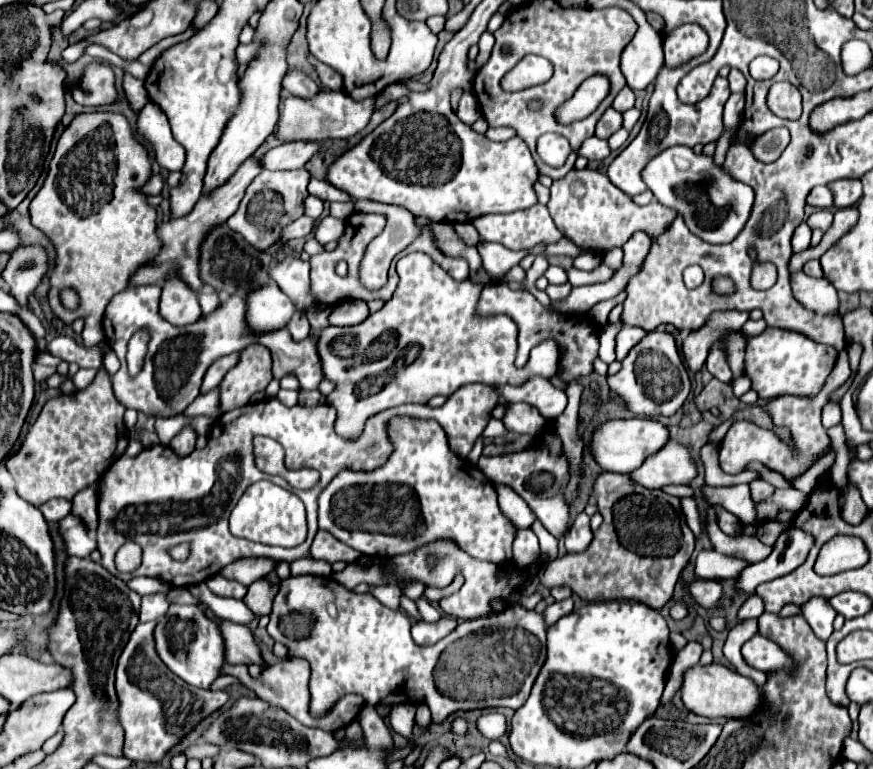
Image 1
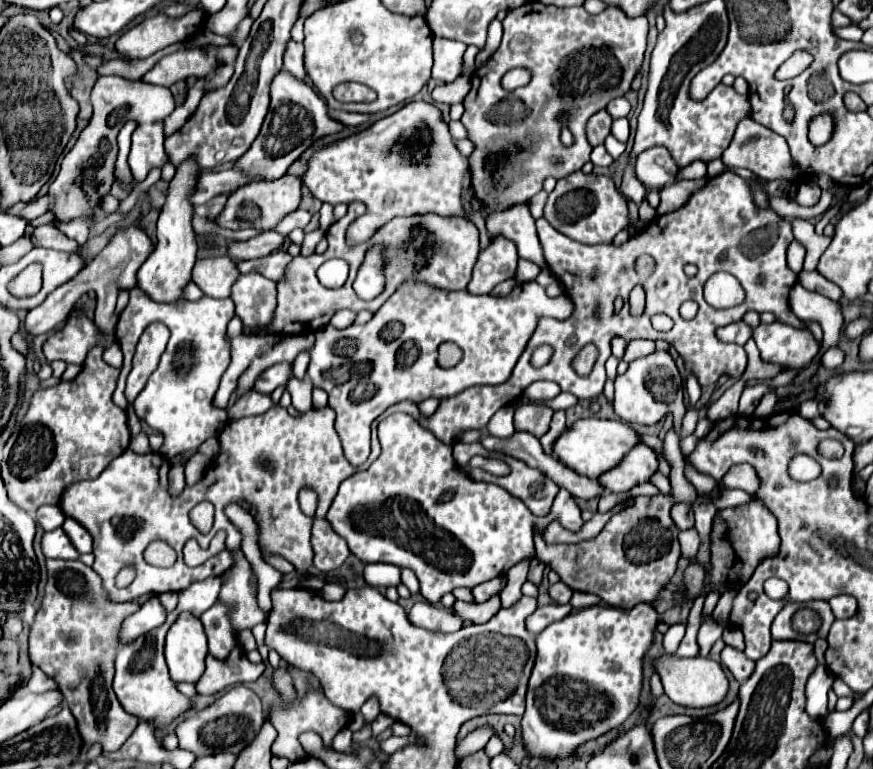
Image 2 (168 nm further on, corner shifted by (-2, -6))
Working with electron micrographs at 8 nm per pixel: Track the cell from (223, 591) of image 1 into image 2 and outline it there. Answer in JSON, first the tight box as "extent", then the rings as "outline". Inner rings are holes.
{"extent":[200,601,236,659],"outline":[[[216,601],[206,613],[200,615],[200,621],[208,637],[208,651],[218,659],[226,659],[230,649],[236,645],[236,635],[232,633],[228,619],[228,609],[220,601]]]}

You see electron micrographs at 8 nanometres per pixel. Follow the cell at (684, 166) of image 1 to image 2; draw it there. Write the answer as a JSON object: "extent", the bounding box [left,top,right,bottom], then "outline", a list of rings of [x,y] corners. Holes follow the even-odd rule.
{"extent":[636,147,678,191],"outline":[[[664,147],[646,149],[636,159],[636,177],[648,191],[660,191],[666,185],[672,185],[676,181],[676,173],[678,165]]]}

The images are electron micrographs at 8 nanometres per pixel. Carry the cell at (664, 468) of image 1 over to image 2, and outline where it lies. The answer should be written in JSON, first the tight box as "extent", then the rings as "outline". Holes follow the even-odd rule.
{"extent":[598,445,658,493],"outline":[[[638,445],[630,449],[630,455],[614,467],[614,471],[606,471],[606,475],[600,475],[598,481],[602,481],[602,487],[614,493],[628,491],[638,483],[644,483],[650,479],[650,475],[658,469],[658,461],[654,457],[654,451],[646,445]]]}

